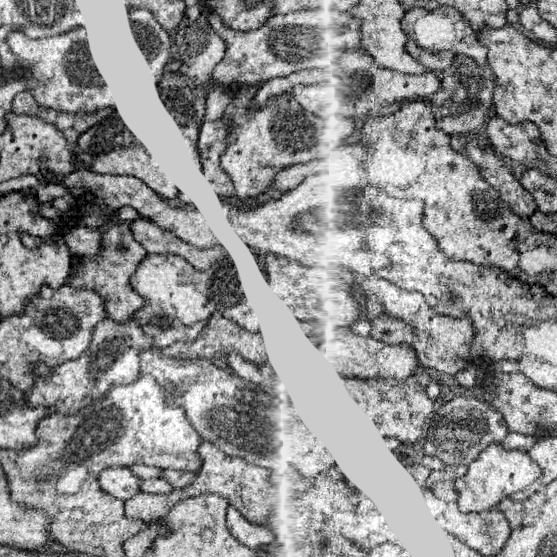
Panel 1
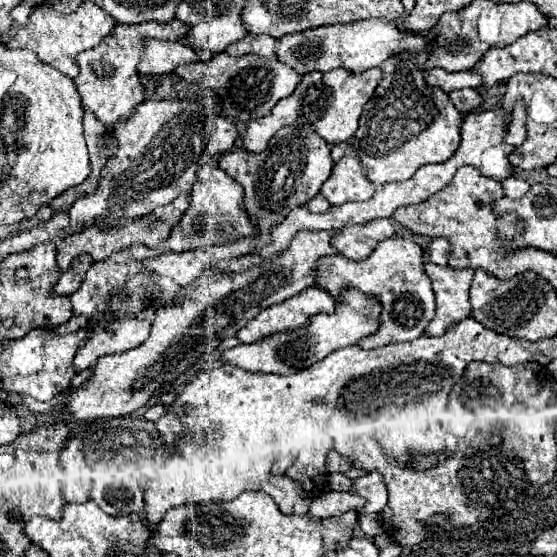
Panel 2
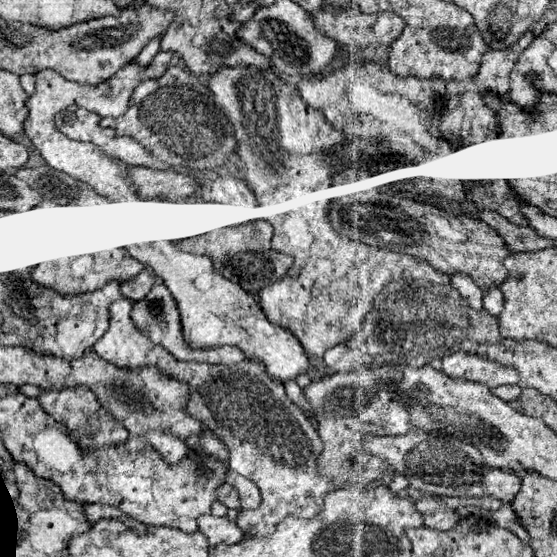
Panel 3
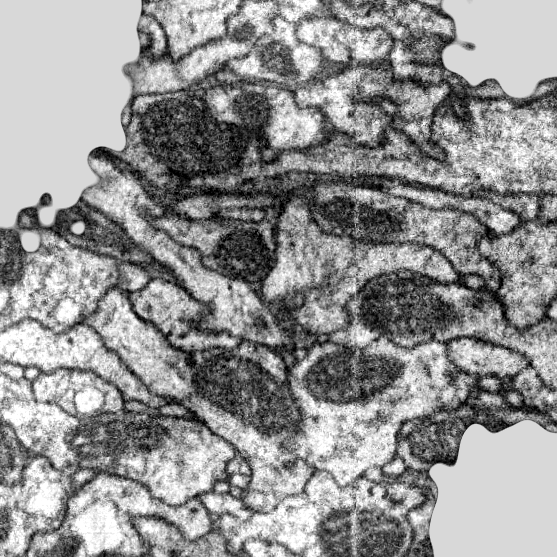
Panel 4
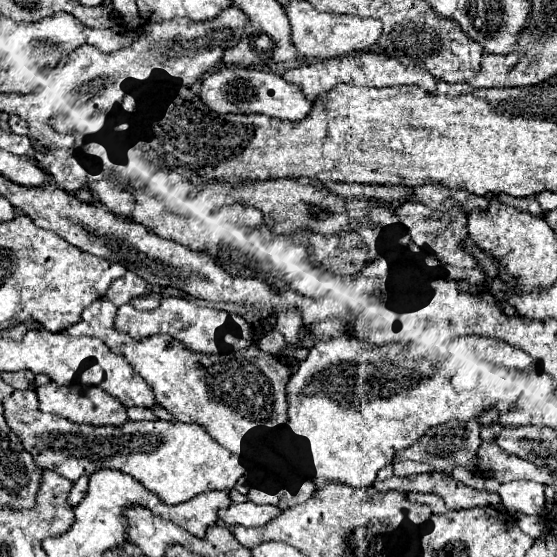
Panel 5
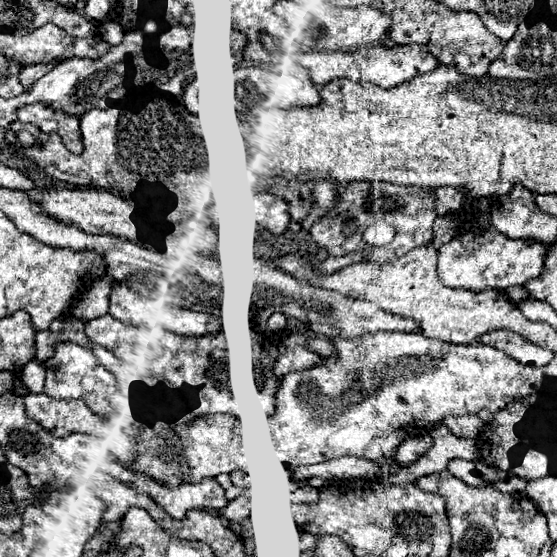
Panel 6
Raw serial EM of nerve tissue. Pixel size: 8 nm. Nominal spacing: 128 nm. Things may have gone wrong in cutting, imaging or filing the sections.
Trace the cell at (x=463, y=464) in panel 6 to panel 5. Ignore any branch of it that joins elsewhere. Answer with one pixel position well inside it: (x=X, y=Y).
(x=462, y=497)

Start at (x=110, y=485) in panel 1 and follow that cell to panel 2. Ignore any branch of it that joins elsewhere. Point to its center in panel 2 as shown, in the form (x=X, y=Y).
(x=371, y=488)

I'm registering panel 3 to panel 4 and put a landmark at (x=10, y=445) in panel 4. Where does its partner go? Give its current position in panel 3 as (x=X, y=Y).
(x=15, y=478)

